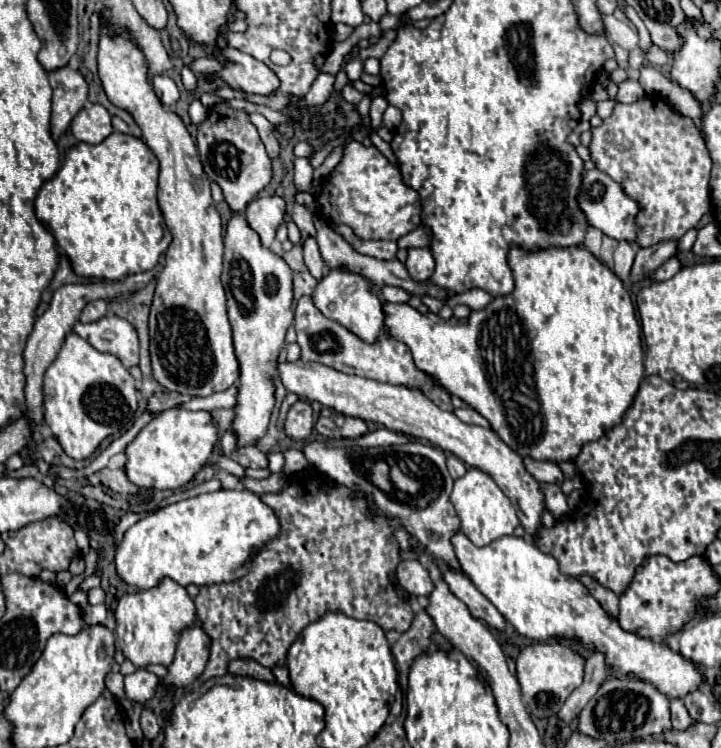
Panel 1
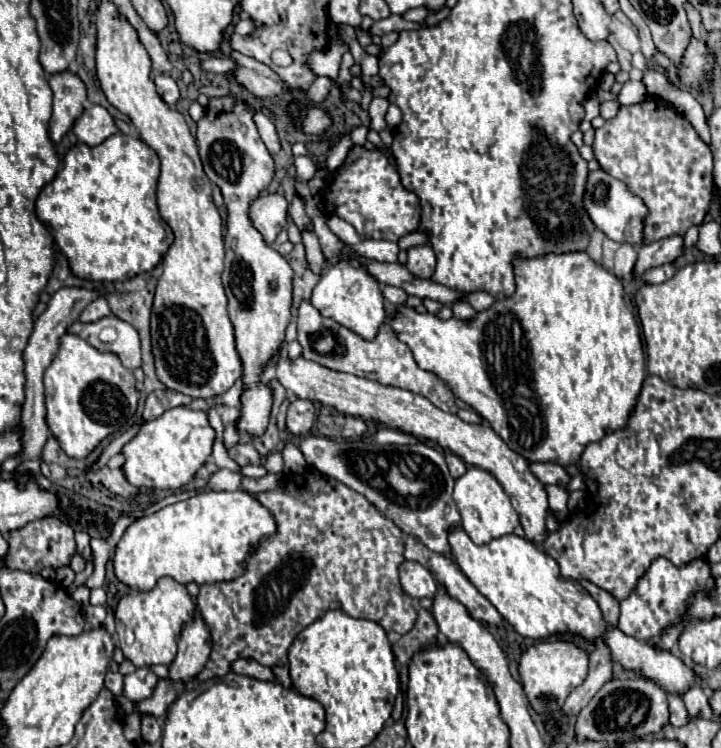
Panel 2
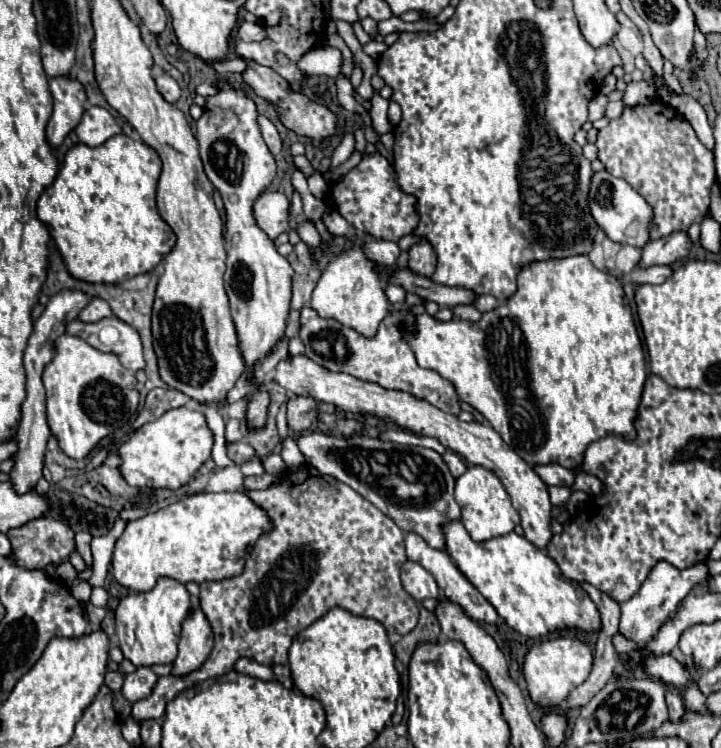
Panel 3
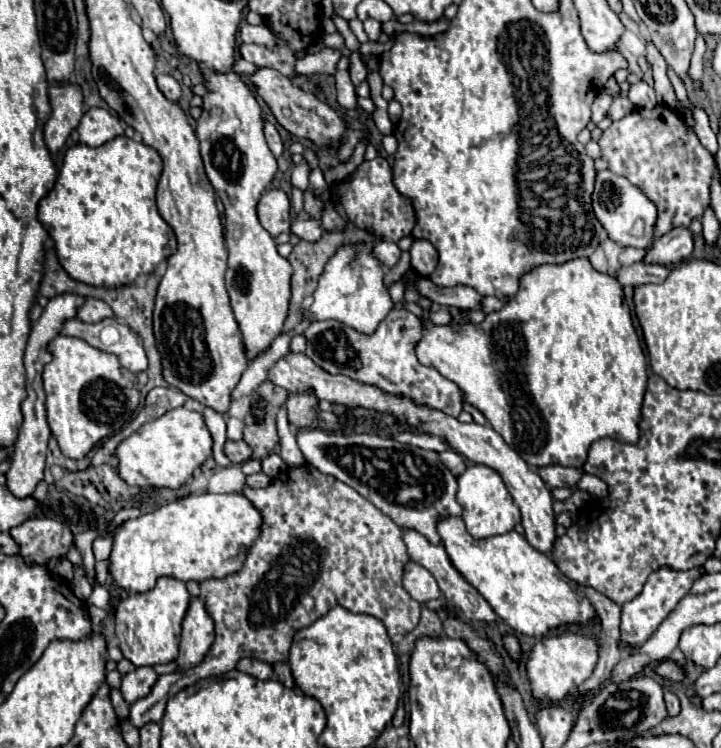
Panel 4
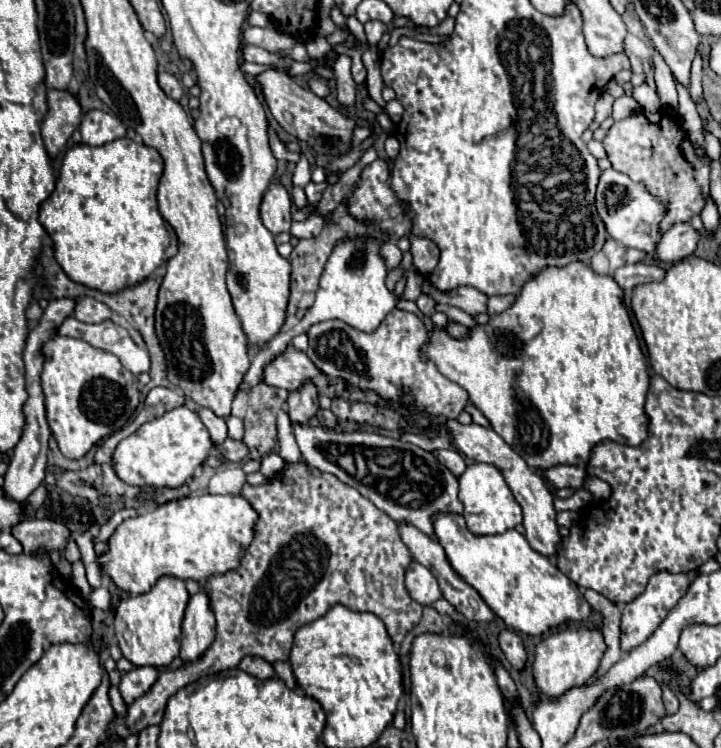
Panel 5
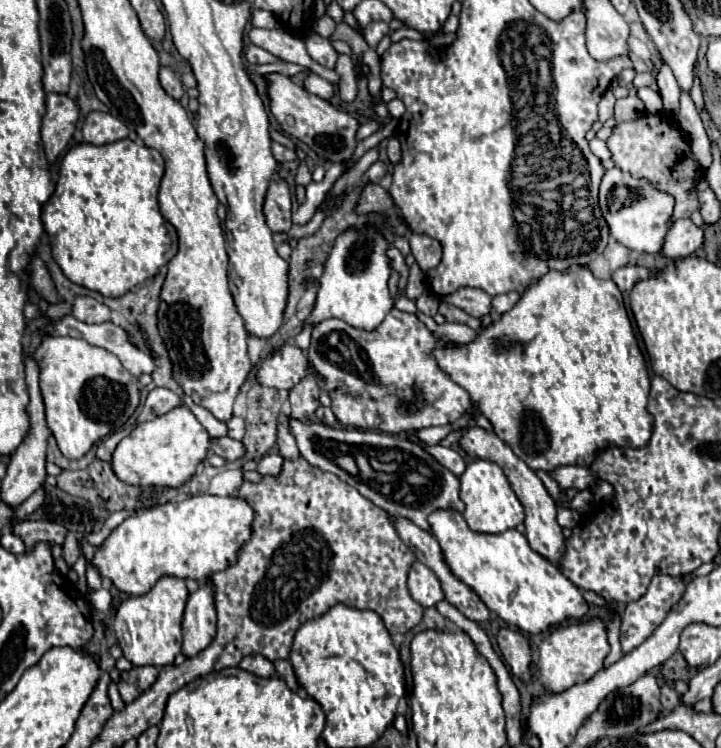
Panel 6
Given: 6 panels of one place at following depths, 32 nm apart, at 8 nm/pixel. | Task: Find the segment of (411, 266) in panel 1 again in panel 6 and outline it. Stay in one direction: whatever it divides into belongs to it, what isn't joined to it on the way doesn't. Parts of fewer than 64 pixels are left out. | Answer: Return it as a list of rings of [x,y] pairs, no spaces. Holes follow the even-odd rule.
[[[412,234],[410,246],[412,246],[412,256],[416,258],[416,264],[420,266],[420,270],[428,272],[440,264],[442,246],[434,238],[424,234]]]

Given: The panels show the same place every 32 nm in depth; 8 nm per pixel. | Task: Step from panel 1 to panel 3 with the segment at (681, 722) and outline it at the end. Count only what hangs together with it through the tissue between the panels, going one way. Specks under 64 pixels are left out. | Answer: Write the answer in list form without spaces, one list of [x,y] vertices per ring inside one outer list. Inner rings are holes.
[[[666,692],[666,702],[668,702],[668,710],[670,710],[670,720],[678,722],[684,716],[684,702],[682,702],[680,694]]]

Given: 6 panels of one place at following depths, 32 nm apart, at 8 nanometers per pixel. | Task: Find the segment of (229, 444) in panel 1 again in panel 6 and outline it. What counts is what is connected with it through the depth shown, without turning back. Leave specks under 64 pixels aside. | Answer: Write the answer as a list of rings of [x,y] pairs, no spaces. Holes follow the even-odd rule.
[[[242,418],[228,420],[228,436],[234,440],[242,440],[242,436],[244,436],[244,420]]]

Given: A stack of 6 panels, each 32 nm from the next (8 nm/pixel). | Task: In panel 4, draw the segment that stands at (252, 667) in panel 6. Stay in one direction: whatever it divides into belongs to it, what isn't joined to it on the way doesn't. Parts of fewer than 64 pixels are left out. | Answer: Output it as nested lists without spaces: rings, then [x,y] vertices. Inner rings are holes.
[[[242,658],[238,662],[238,670],[244,672],[244,674],[250,674],[254,678],[260,678],[260,680],[268,680],[268,678],[274,678],[274,672],[272,672],[272,666],[266,664],[266,662],[260,662],[256,658]]]

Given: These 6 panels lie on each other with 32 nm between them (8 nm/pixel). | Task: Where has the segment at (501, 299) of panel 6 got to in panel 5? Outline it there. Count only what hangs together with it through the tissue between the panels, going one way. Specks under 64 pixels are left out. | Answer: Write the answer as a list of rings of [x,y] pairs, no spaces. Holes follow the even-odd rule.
[[[490,296],[488,298],[488,314],[504,312],[514,302],[514,298],[516,296]]]

